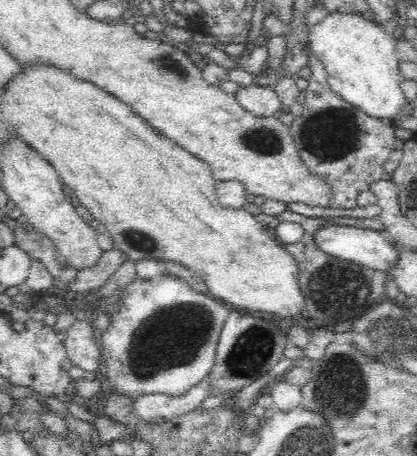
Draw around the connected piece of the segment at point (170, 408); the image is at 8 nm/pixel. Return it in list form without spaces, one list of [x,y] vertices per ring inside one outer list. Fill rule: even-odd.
[[[207,373],[193,387],[179,395],[153,393],[139,396],[136,401],[136,413],[145,421],[171,419],[201,405],[211,392],[213,392],[212,377]]]

